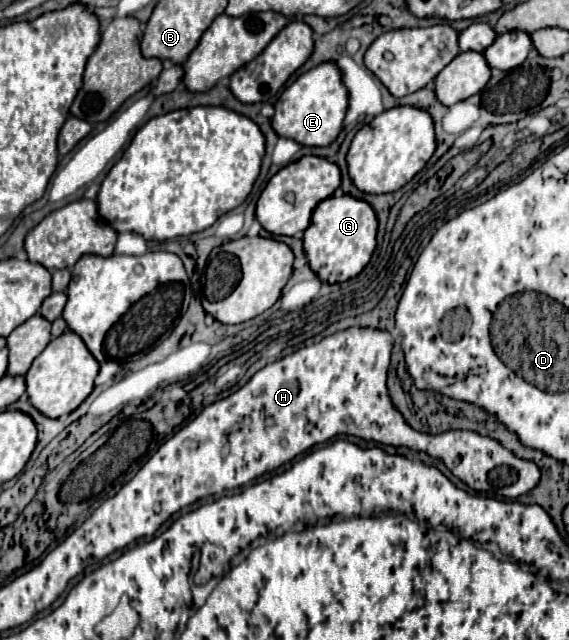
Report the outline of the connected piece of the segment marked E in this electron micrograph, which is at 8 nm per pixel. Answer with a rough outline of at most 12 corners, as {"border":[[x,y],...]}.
{"border":[[336,63],[302,73],[274,103],[272,129],[330,145],[348,91]]}

